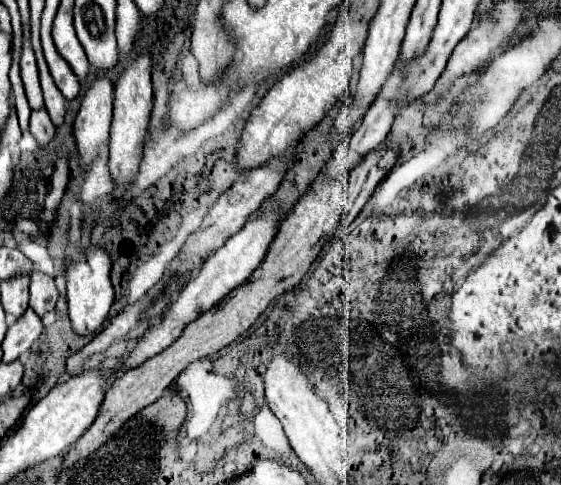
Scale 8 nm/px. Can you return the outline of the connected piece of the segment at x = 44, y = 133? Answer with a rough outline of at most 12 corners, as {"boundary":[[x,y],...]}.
{"boundary":[[46,108],[32,112],[30,130],[38,144],[54,138],[54,124]]}

